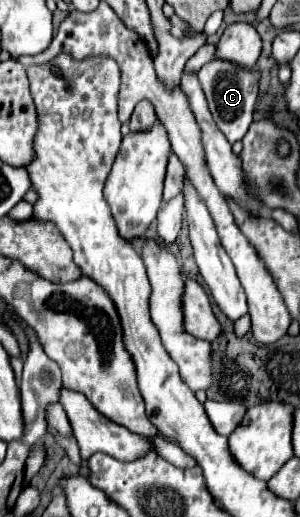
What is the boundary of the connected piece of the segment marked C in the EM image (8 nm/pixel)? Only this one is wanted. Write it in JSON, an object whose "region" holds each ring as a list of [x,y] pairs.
{"region":[[[211,60],[209,64],[205,64],[199,70],[199,80],[201,80],[203,92],[207,96],[207,102],[209,102],[217,128],[225,134],[225,138],[231,144],[235,144],[237,140],[241,140],[247,134],[249,124],[253,122],[253,106],[257,102],[259,74],[255,70],[243,70],[231,62]]]}

